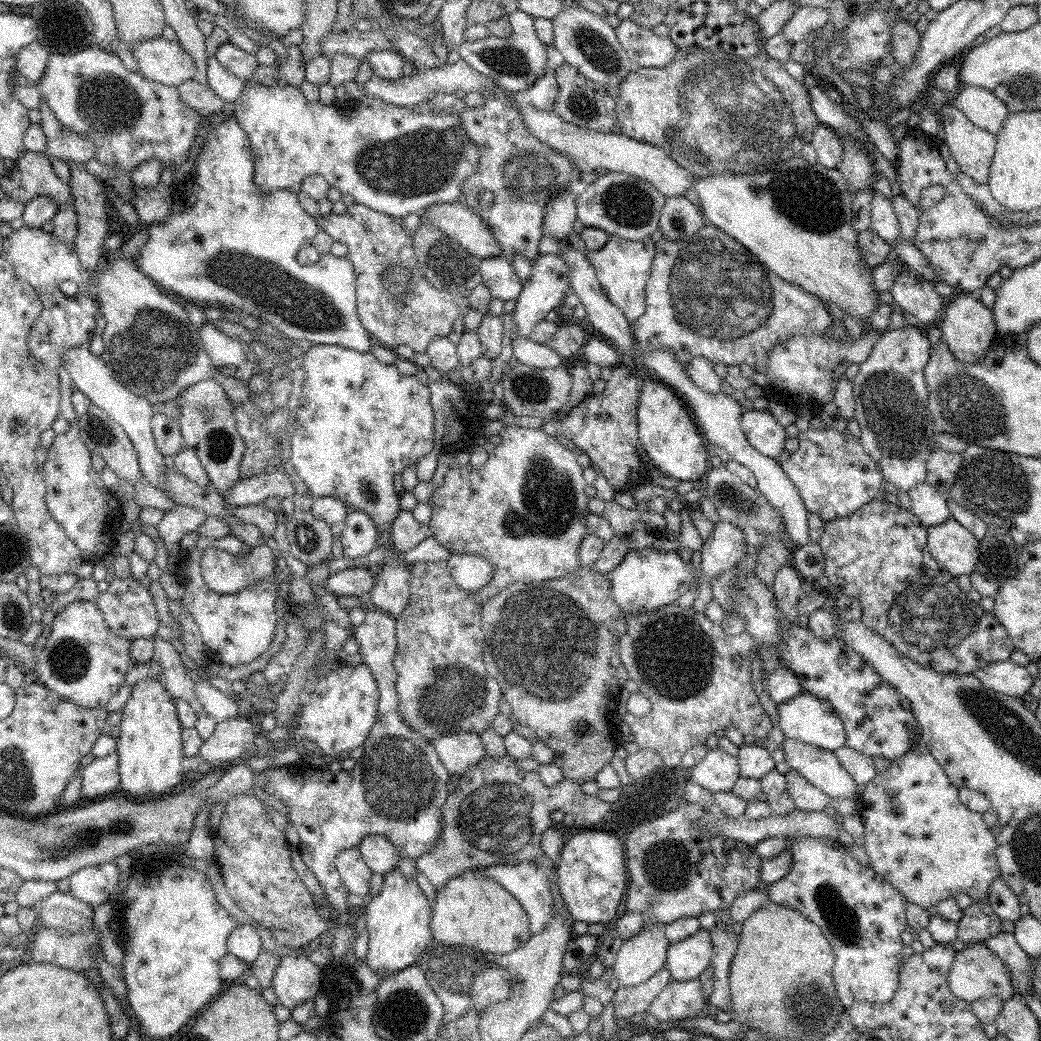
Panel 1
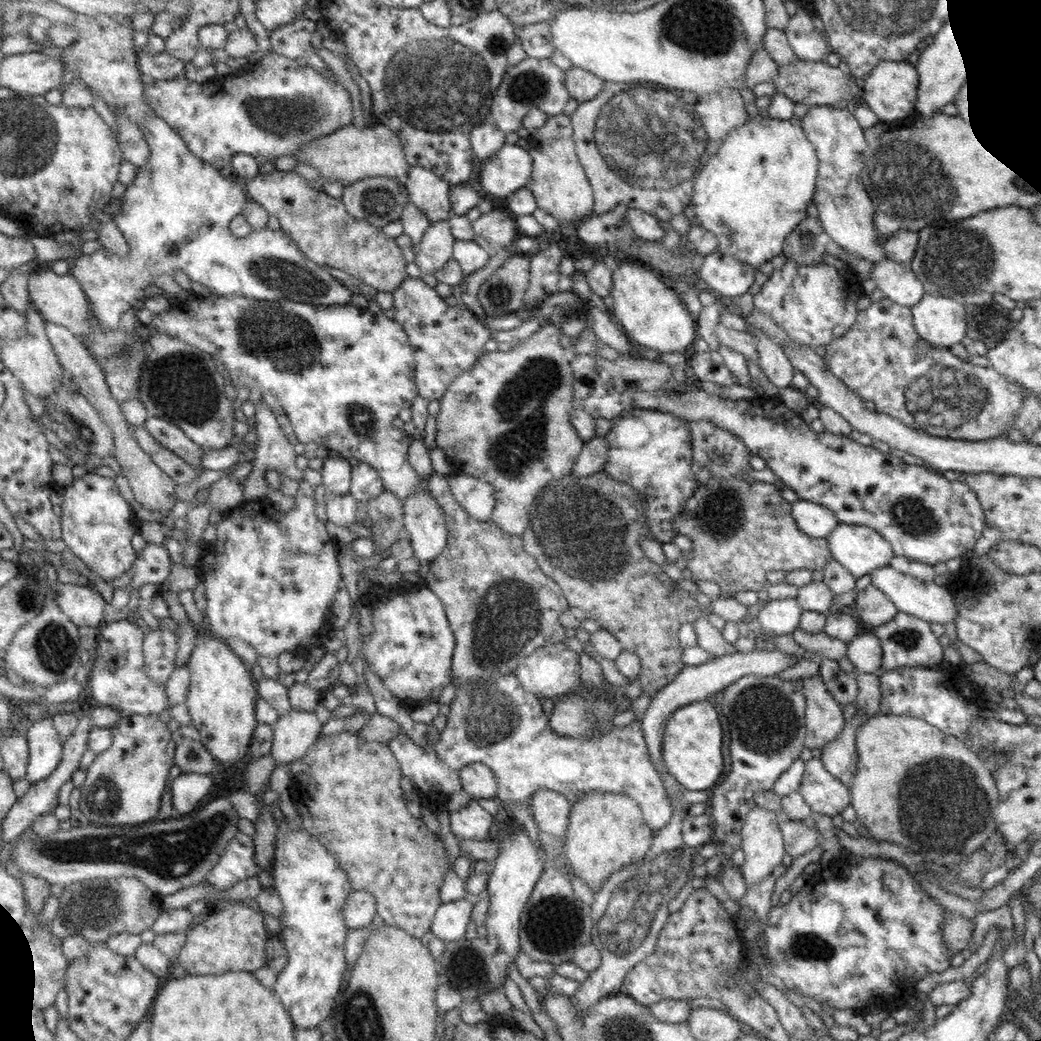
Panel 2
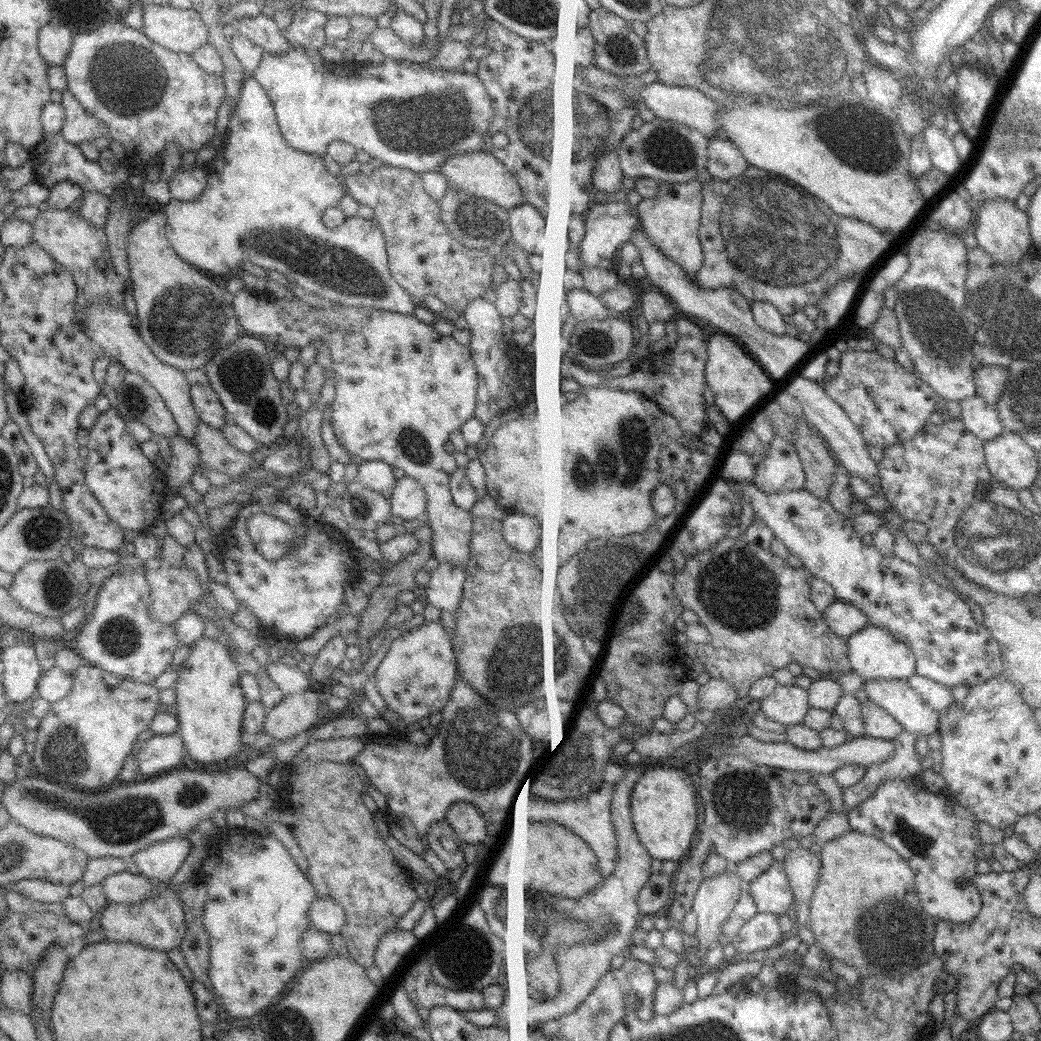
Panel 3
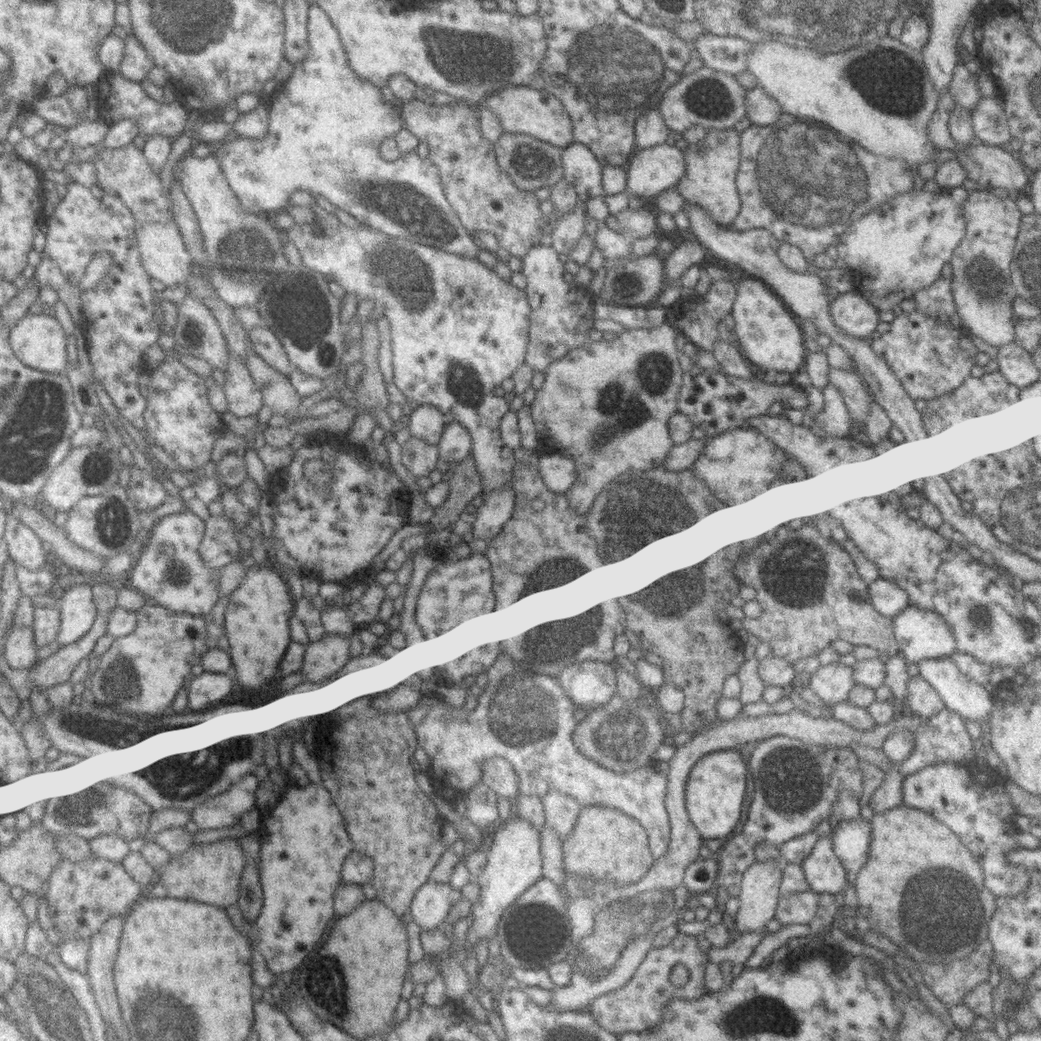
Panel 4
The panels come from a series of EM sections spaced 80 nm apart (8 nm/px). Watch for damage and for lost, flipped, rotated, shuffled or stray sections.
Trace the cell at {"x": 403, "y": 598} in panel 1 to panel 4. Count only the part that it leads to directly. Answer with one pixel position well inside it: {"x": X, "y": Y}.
{"x": 457, "y": 332}

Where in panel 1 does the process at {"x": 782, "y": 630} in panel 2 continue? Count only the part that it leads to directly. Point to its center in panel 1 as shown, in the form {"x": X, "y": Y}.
{"x": 718, "y": 771}

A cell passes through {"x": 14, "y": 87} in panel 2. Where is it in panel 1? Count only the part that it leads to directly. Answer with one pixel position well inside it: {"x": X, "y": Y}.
{"x": 166, "y": 62}

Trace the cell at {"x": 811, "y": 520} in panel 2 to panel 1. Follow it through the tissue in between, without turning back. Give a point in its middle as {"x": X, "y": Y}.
{"x": 782, "y": 684}

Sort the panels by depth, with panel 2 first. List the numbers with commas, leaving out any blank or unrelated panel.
2, 4, 3, 1

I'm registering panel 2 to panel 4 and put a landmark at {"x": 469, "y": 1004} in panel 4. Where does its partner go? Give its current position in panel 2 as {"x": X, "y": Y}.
{"x": 508, "y": 1011}

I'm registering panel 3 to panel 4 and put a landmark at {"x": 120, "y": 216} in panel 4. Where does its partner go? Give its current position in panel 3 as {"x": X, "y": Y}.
{"x": 60, "y": 280}

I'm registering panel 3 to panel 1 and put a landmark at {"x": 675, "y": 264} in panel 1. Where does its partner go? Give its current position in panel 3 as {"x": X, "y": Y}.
{"x": 728, "y": 209}

